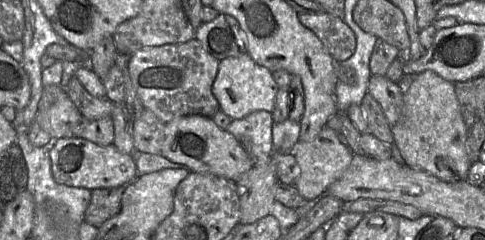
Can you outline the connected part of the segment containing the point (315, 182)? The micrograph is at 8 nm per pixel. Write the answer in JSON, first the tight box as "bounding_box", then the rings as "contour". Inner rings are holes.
{"bounding_box":[292,126,354,202],"contour":[[[329,126],[323,127],[311,141],[298,141],[292,154],[300,167],[300,174],[294,185],[308,202],[315,202],[327,192],[329,186],[342,176],[354,155],[348,146],[341,143],[338,133]]]}

